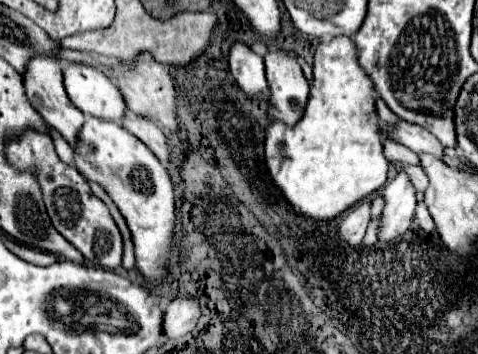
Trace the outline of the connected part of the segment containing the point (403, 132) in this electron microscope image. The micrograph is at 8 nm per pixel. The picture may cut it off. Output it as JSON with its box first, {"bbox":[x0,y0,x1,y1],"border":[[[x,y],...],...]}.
{"bbox":[393,120,445,158],"border":[[[399,120],[399,124],[395,126],[393,138],[395,138],[399,144],[411,148],[411,150],[417,152],[417,154],[427,152],[427,154],[433,154],[433,156],[437,156],[437,158],[443,158],[445,146],[443,146],[435,136],[431,136],[431,132],[427,132],[425,128],[419,128],[419,126],[415,126],[415,124],[409,124],[409,122],[405,122],[405,120]]]}

